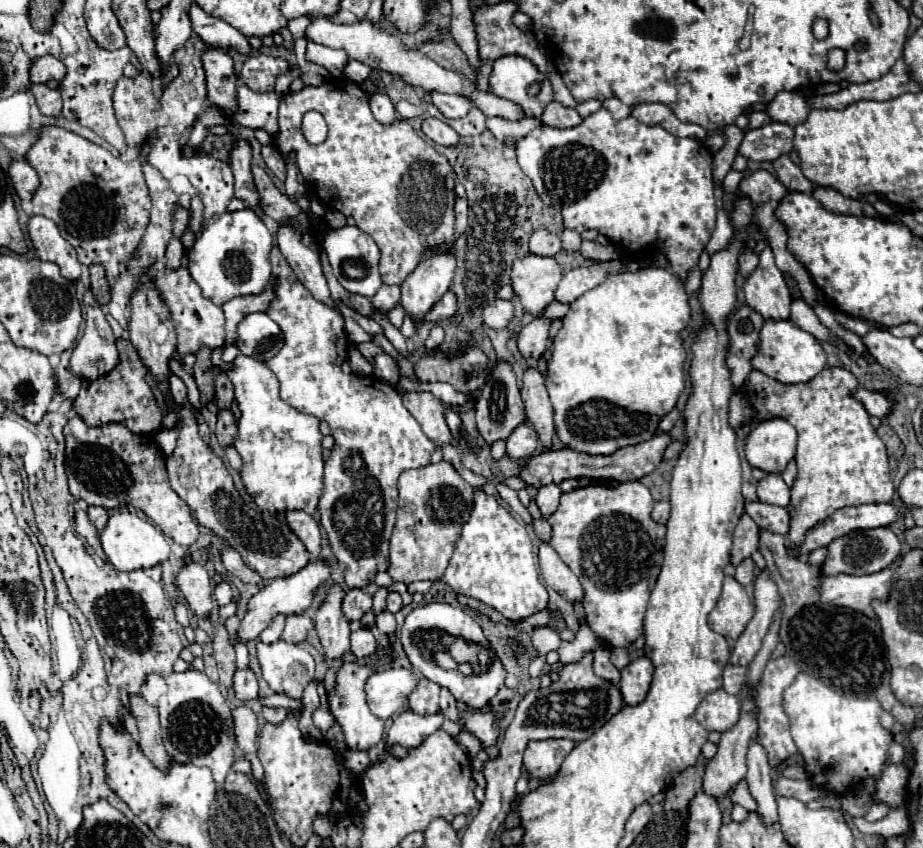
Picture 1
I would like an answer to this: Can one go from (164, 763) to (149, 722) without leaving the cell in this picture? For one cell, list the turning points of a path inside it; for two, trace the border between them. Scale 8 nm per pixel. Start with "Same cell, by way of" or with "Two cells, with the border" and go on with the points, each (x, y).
Same cell, by way of (150, 743)

